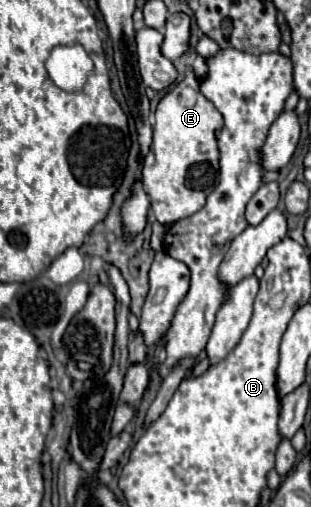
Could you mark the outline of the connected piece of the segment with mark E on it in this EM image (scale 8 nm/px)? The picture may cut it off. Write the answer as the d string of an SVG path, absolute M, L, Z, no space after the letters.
M191 68L185 79L169 91L157 105L151 151L143 165L143 189L149 195L151 211L161 225L171 225L201 211L219 175L219 131L223 117L199 91L199 81Z

